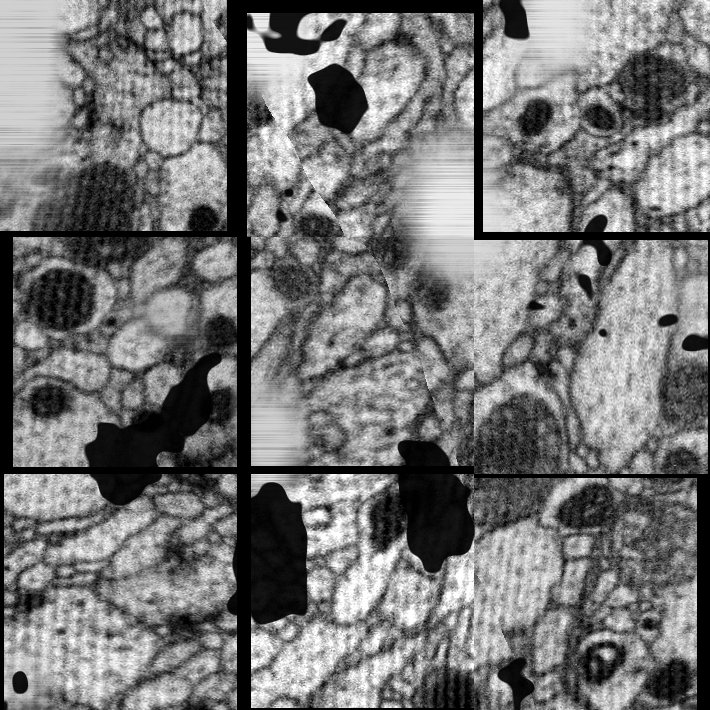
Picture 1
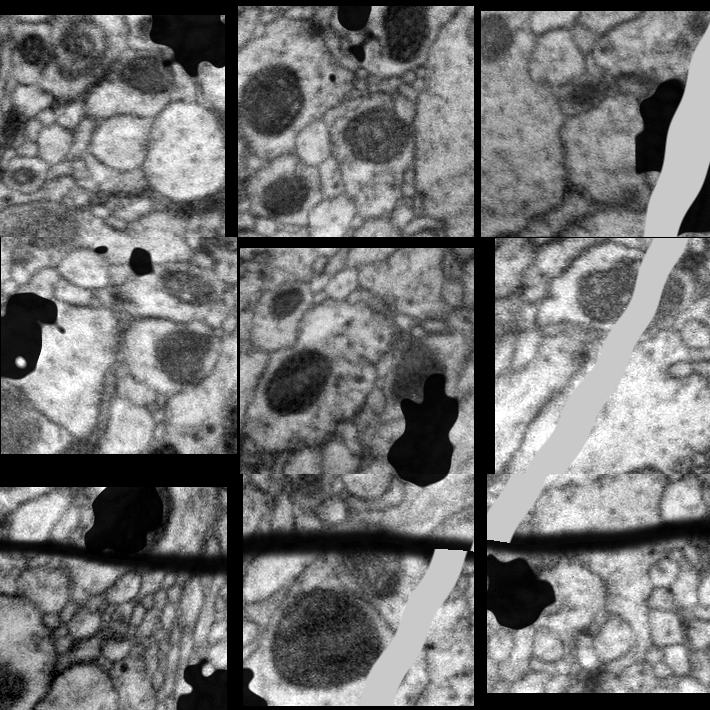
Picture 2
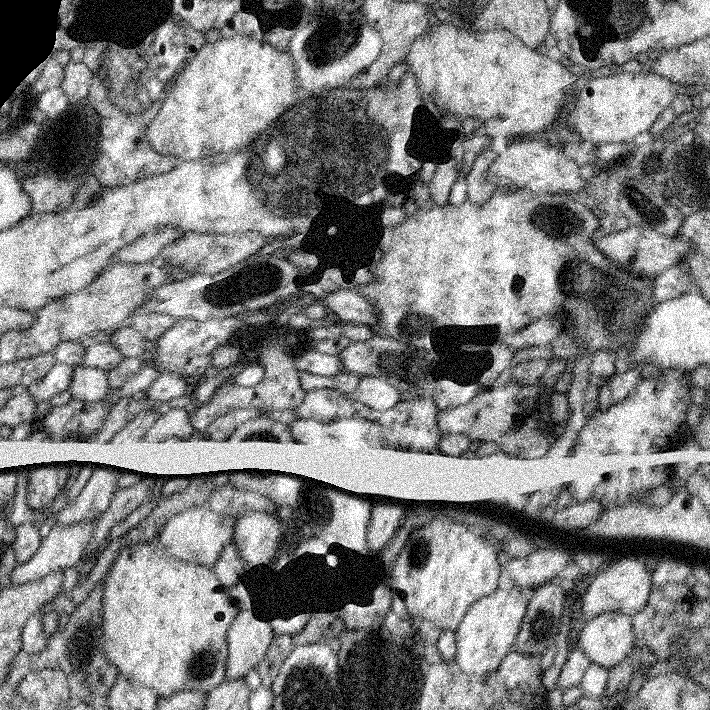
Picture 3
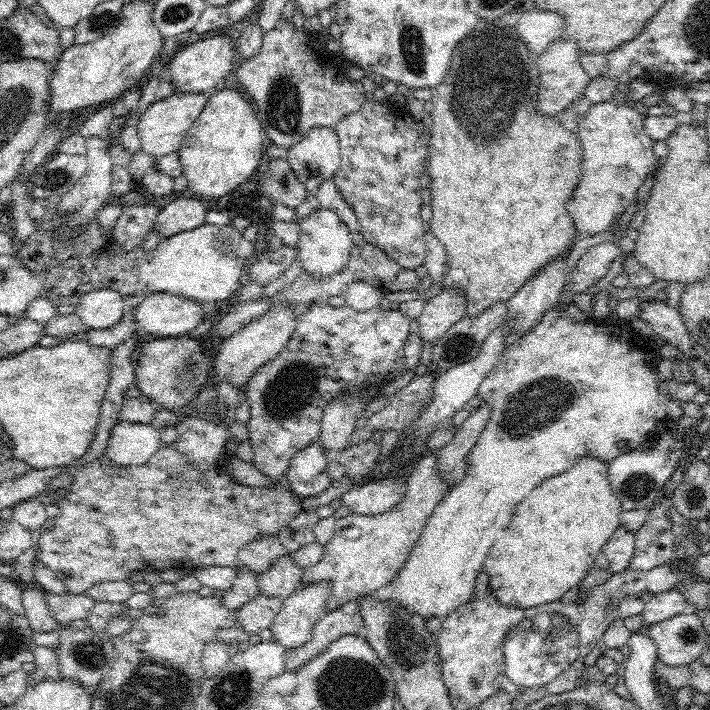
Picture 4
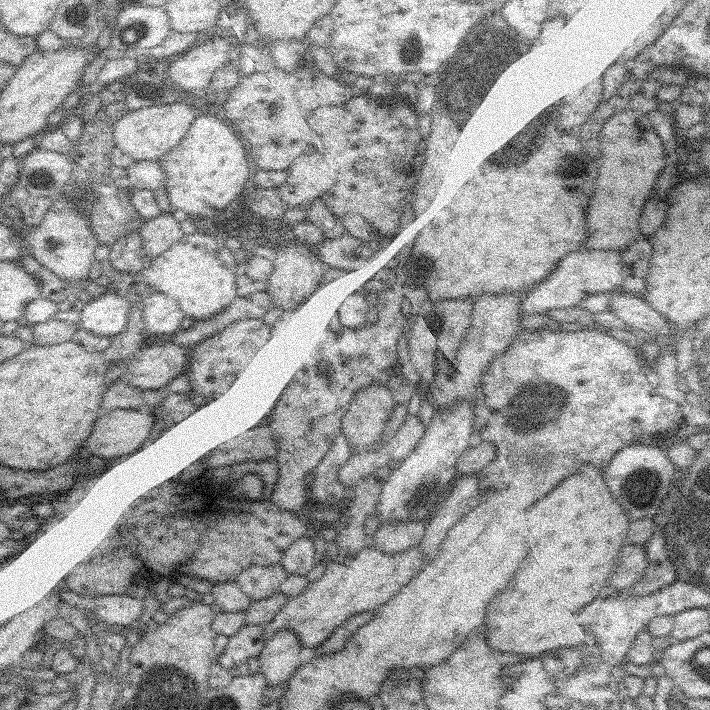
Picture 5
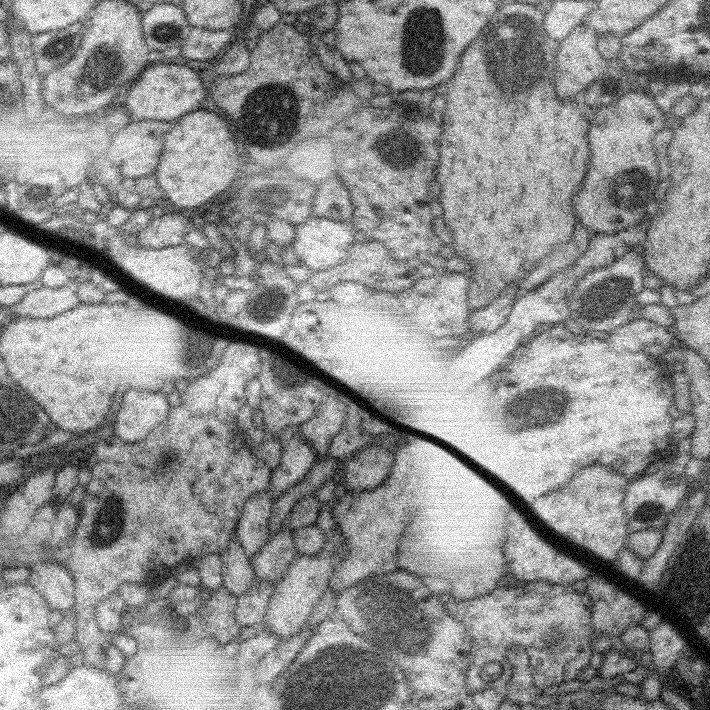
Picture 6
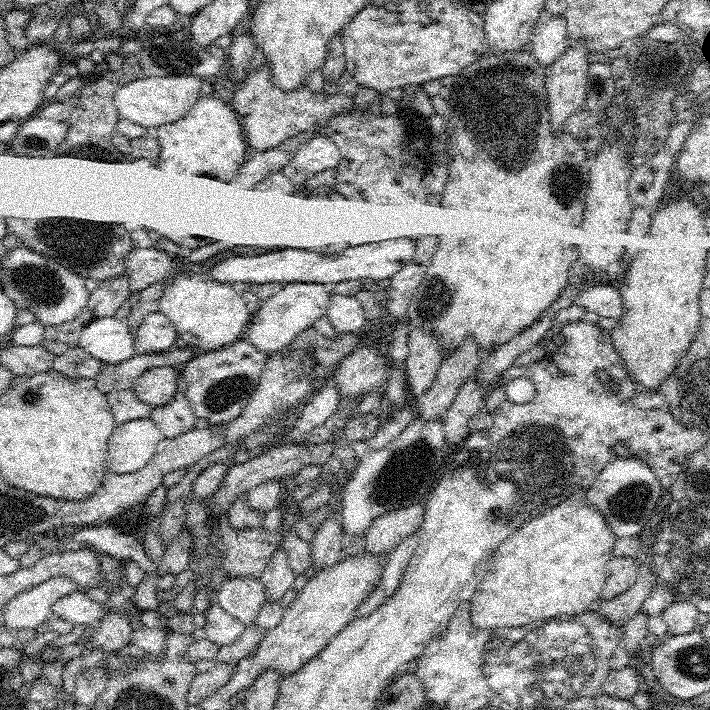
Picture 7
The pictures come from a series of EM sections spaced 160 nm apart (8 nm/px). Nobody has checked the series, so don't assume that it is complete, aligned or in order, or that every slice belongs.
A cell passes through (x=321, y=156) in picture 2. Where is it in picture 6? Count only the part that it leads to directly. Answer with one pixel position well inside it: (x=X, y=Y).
(x=313, y=160)

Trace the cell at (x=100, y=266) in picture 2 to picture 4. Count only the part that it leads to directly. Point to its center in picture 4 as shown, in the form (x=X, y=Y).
(x=102, y=308)

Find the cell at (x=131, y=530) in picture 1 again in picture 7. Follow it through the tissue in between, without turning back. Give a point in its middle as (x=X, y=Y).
(x=27, y=610)

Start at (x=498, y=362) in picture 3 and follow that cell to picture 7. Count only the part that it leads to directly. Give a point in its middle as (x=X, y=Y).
(x=382, y=260)

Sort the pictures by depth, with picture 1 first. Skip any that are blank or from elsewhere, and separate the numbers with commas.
1, 3, 7, 5, 4, 6, 2

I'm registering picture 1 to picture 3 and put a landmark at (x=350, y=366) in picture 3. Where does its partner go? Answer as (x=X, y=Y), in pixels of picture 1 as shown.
(x=378, y=343)

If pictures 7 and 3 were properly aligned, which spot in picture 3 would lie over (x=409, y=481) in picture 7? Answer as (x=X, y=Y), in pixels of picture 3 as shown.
(x=260, y=273)

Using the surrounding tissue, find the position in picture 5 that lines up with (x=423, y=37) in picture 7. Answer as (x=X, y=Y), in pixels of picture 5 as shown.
(x=408, y=35)

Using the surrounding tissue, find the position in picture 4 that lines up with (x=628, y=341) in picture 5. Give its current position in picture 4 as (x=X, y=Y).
(x=623, y=335)

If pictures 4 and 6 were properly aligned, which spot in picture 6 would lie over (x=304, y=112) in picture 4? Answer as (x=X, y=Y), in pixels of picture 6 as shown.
(x=291, y=135)

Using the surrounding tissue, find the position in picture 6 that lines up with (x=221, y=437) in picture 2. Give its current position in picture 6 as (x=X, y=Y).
(x=237, y=430)

